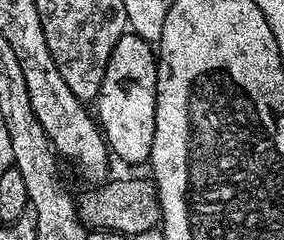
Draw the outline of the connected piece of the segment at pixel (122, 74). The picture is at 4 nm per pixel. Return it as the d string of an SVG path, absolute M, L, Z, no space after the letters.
M127 32L119 36L119 44L111 48L111 60L107 60L107 72L103 72L101 92L95 99L95 118L105 136L112 157L137 166L148 163L151 144L155 140L155 104L157 103L157 56L154 47L138 34Z

